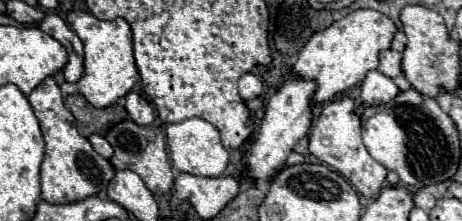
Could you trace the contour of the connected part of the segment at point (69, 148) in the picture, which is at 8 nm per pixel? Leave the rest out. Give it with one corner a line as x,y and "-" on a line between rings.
45,78
29,96
29,104
41,124
45,138
45,158
41,164
41,196
49,204
77,202
87,196
95,196
109,186
113,178
113,166
109,160
99,156
87,138
83,138
73,122
73,114
67,110
57,82

